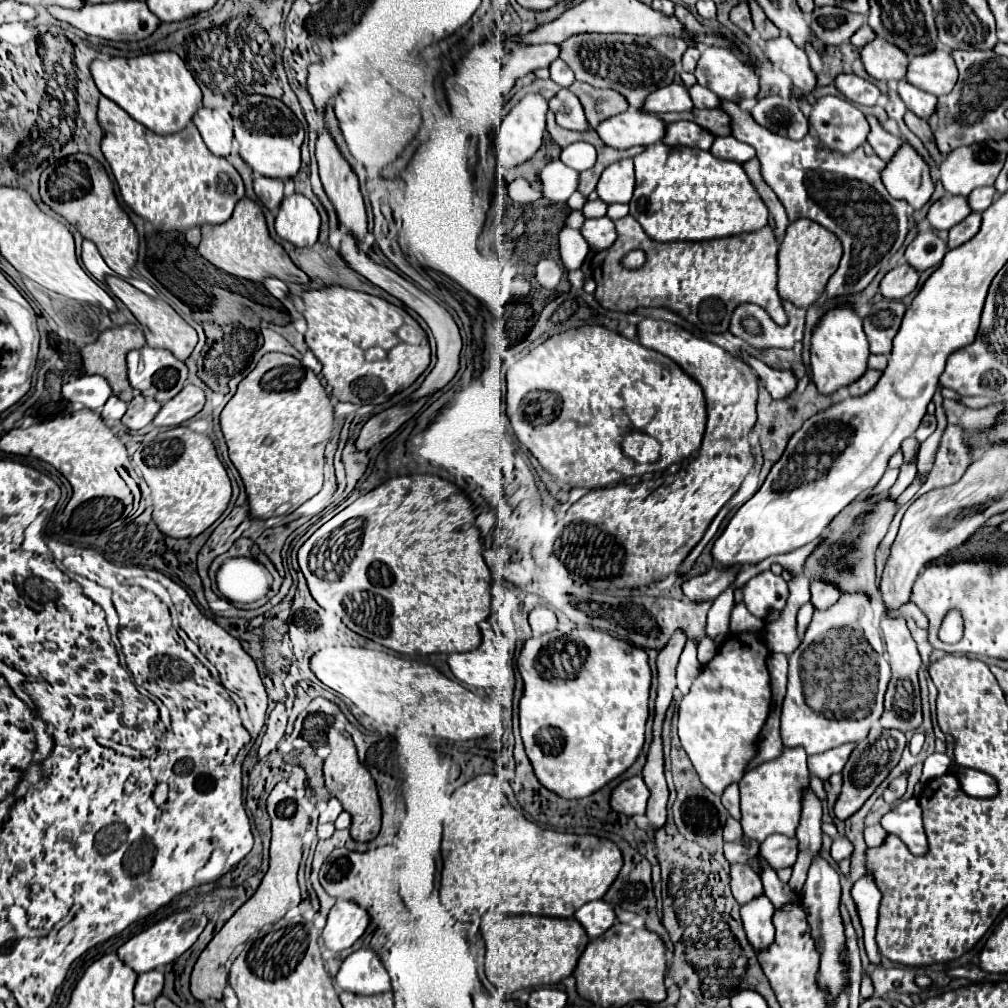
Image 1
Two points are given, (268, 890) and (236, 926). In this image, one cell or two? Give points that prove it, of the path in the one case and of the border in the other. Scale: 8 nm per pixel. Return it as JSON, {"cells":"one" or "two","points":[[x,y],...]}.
{"cells":"one","points":[[258,912]]}

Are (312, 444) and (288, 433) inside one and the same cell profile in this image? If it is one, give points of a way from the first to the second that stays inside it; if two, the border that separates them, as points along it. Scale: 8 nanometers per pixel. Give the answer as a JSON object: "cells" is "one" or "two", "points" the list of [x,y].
{"cells":"one","points":[[300,442]]}

